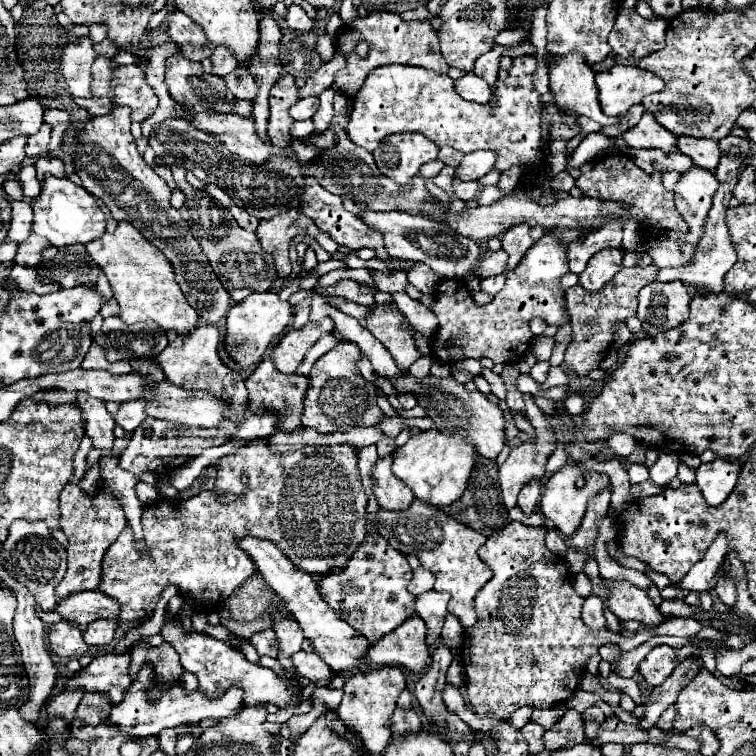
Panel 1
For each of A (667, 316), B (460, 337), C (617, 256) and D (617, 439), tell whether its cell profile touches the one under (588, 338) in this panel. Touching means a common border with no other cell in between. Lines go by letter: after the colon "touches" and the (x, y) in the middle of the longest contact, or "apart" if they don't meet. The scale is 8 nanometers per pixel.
A: touches (639, 294)
B: touches (566, 307)
C: touches (603, 286)
D: apart

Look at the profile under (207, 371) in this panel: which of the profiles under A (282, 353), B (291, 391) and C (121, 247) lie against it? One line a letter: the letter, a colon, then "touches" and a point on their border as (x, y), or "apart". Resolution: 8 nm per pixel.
A: apart
B: touches (246, 389)
C: touches (190, 331)

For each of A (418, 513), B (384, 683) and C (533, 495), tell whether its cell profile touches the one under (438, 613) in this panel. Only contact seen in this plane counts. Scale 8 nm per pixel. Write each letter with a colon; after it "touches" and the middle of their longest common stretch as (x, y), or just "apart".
A: touches (449, 598)
B: apart
C: apart

